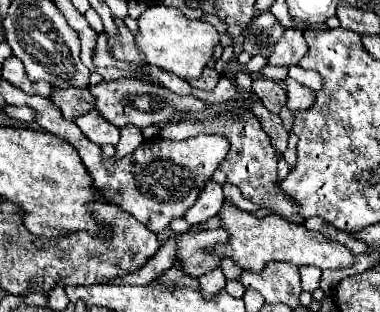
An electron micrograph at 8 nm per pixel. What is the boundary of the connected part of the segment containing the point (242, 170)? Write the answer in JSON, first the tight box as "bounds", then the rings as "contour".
{"bounds":[160,110,304,224],"contour":[[[246,110],[242,112],[238,118],[236,114],[228,112],[228,118],[212,118],[212,120],[182,120],[182,122],[170,122],[160,130],[162,138],[168,140],[184,140],[196,134],[222,134],[224,138],[230,140],[230,152],[228,158],[222,162],[222,172],[228,176],[228,182],[238,186],[240,192],[260,204],[262,208],[270,208],[276,210],[282,218],[288,218],[296,224],[304,224],[302,216],[298,214],[296,206],[292,206],[292,202],[288,202],[288,198],[284,198],[284,192],[280,190],[278,182],[276,182],[276,162],[278,156],[270,144],[270,138],[266,136],[266,132],[260,128],[260,122],[256,120],[256,116]]]}

